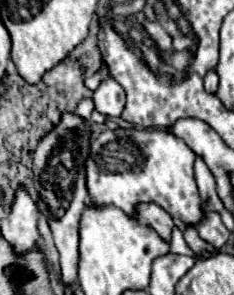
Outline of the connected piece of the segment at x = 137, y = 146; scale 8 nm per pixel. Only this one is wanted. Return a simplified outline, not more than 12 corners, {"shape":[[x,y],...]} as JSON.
{"shape":[[164,129],[102,131],[90,207],[156,203],[196,227],[194,151]]}

